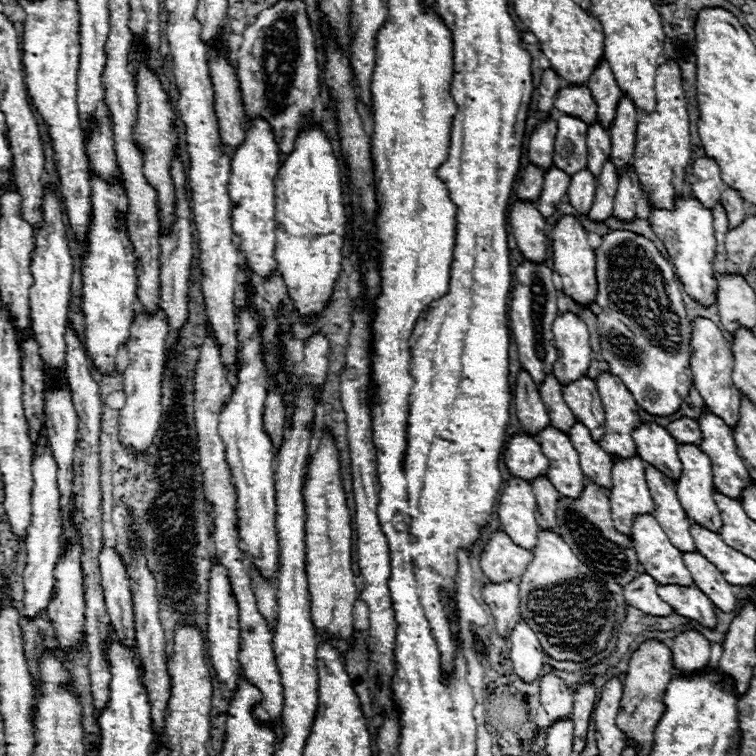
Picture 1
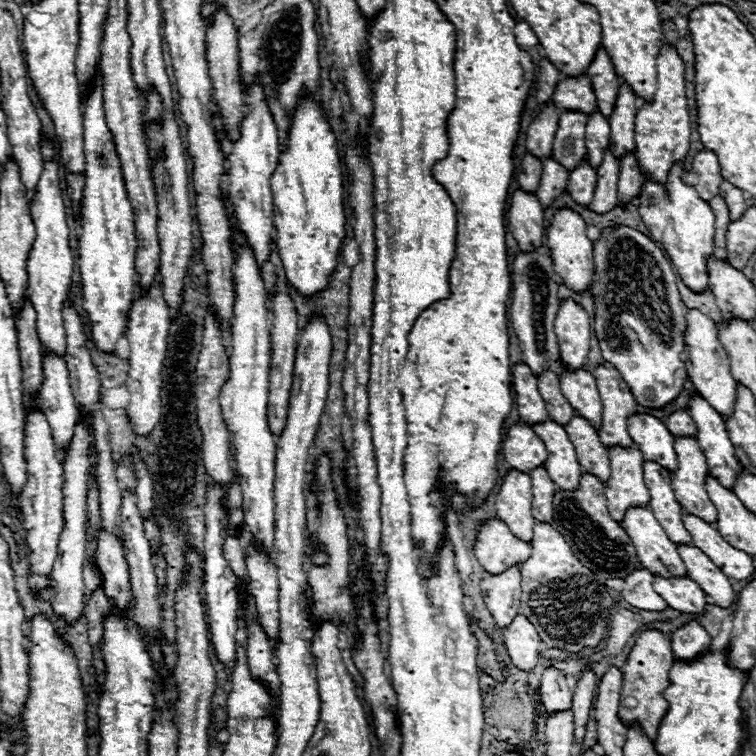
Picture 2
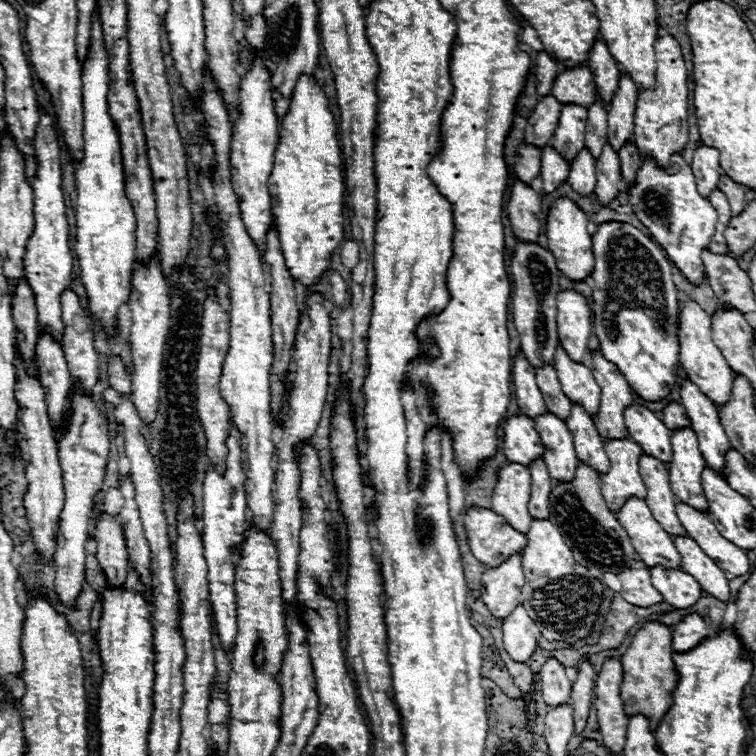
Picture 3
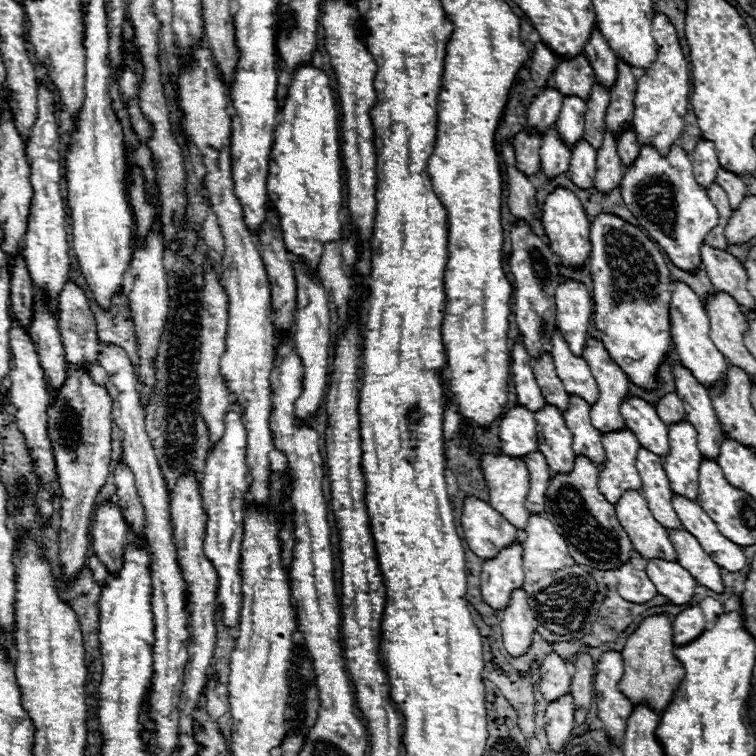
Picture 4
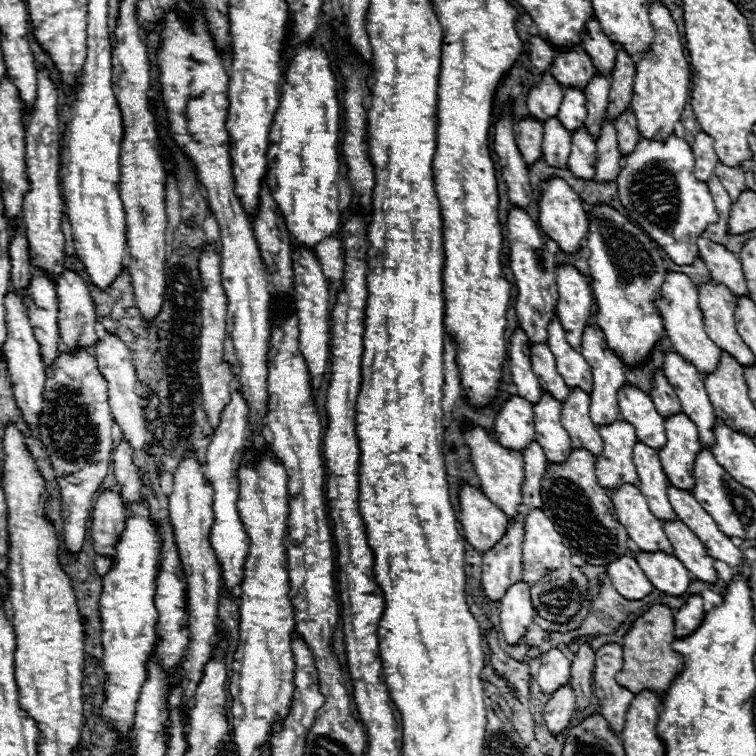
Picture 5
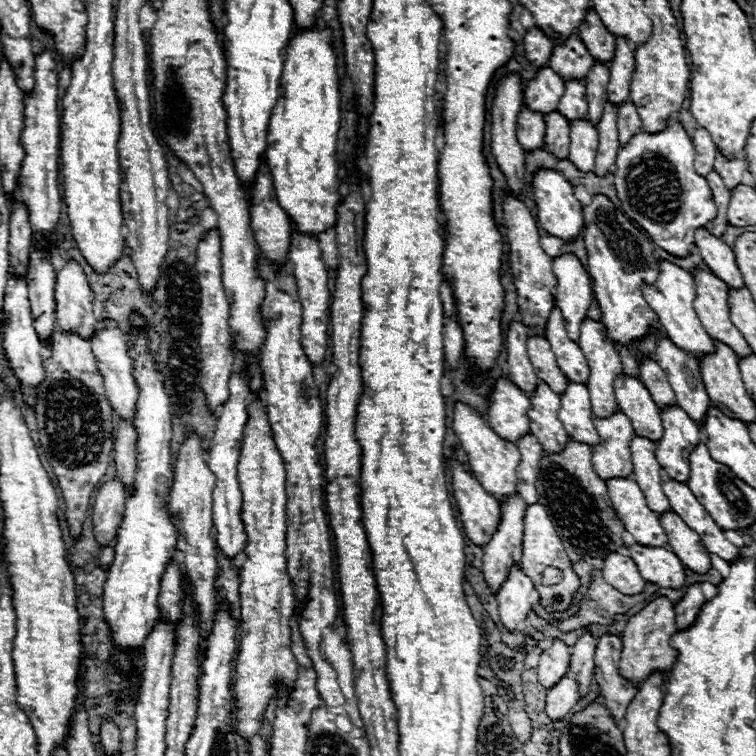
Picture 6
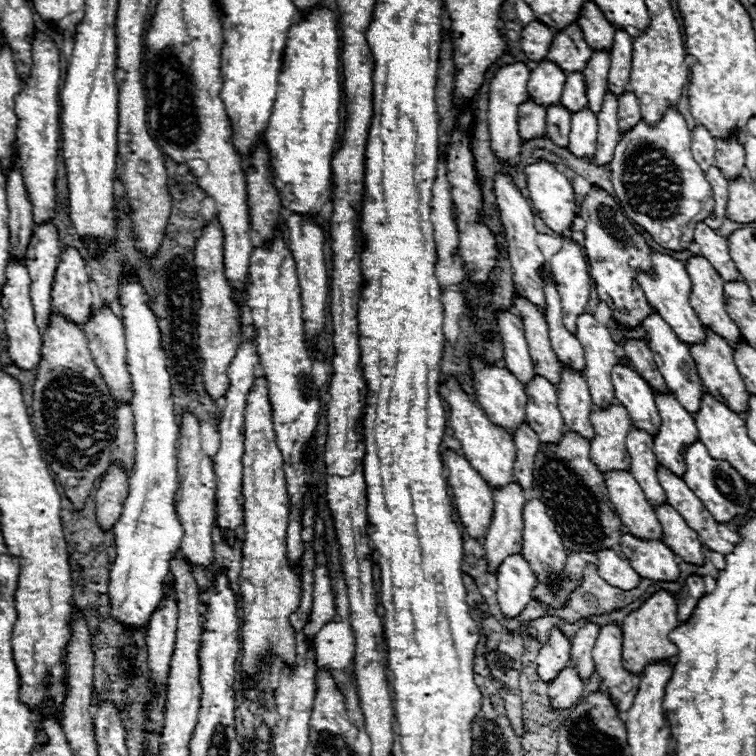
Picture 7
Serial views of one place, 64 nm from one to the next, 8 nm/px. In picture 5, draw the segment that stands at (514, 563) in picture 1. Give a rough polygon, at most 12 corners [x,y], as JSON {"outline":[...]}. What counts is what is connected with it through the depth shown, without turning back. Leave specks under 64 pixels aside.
{"outline":[[460,484],[464,538],[486,552],[506,532],[506,514],[476,486]]}

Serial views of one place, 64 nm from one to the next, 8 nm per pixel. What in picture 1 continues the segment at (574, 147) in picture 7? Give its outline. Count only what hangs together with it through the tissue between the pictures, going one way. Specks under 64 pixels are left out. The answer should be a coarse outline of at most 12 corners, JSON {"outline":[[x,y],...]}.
{"outline":[[588,168],[570,176],[568,200],[590,212],[596,178]]}

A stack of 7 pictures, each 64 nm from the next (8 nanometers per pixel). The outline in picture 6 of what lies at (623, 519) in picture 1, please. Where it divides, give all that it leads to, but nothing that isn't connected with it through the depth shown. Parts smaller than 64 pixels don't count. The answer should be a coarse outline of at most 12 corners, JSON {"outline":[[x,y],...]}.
{"outline":[[622,410],[594,418],[600,478],[630,476],[634,428]]}

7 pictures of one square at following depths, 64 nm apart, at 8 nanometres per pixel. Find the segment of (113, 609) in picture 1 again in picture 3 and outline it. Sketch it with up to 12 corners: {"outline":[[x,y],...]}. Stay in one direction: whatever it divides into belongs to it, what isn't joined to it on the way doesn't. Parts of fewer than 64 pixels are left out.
{"outline":[[100,514],[94,556],[110,588],[128,572],[126,536],[118,518]]}

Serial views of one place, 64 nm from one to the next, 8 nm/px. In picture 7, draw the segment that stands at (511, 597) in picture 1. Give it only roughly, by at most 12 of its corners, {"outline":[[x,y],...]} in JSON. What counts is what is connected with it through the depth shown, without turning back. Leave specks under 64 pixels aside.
{"outline":[[516,480],[492,490],[486,534],[488,570],[496,574],[522,544],[524,490]]}

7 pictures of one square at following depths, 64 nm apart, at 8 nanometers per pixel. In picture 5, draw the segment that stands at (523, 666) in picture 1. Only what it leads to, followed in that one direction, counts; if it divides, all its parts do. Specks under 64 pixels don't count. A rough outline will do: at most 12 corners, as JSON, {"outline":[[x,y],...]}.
{"outline":[[520,580],[500,598],[500,630],[514,644],[532,624],[530,586]]}

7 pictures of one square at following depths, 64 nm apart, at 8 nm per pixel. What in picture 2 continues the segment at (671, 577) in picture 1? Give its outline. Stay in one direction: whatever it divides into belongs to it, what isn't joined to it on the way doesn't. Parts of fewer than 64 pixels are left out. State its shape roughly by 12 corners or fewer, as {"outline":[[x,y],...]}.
{"outline":[[628,508],[628,532],[644,568],[686,576],[676,544],[648,508]]}

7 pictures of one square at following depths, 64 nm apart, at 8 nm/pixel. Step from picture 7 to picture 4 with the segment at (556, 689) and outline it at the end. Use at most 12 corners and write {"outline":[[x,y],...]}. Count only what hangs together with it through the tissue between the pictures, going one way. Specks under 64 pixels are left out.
{"outline":[[572,696],[548,702],[548,744],[560,752],[574,728]]}

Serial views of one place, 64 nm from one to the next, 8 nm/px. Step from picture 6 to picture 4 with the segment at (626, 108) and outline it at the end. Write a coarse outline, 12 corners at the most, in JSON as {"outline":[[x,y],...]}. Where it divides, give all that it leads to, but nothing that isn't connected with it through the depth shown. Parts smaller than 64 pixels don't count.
{"outline":[[626,126],[618,138],[618,154],[626,166],[638,156],[636,132]]}

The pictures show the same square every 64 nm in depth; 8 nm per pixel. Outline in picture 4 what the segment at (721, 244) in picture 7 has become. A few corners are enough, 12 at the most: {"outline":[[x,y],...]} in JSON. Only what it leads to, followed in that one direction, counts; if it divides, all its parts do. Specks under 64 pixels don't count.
{"outline":[[700,246],[714,288],[754,308],[742,262],[726,250]]}

